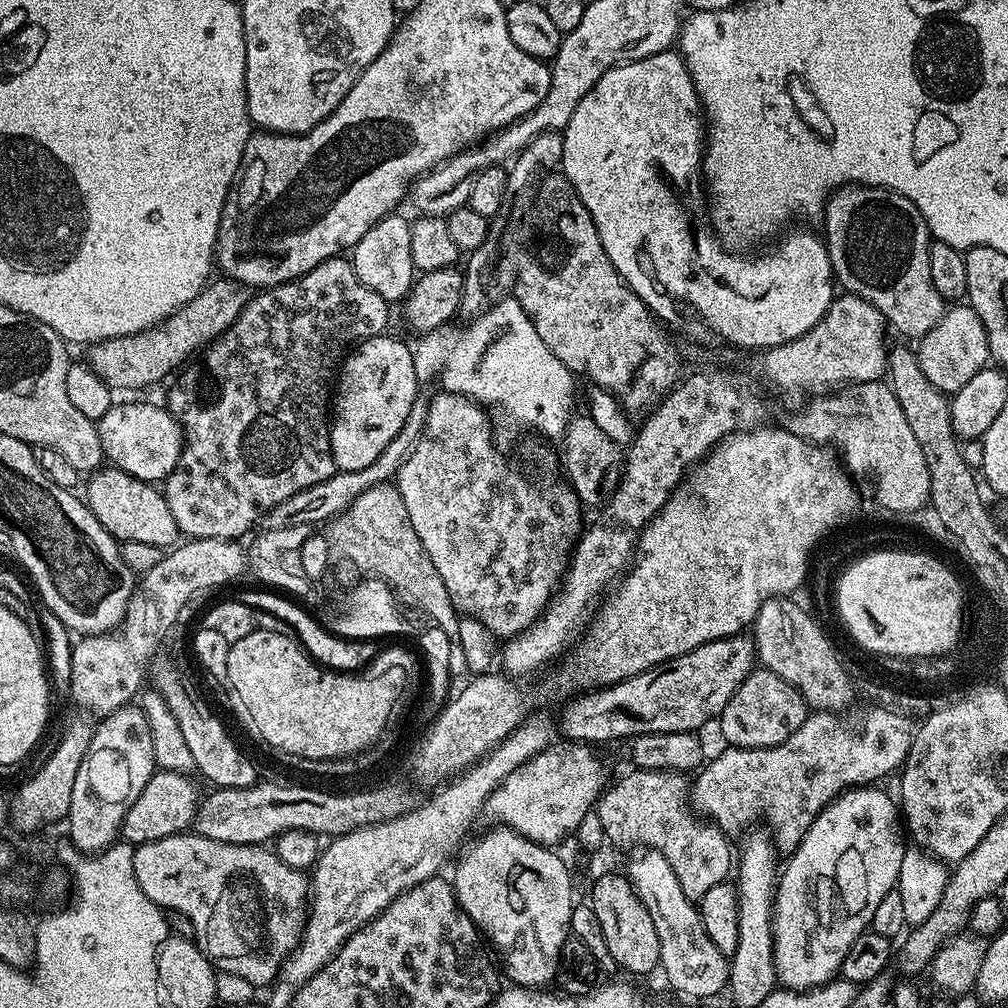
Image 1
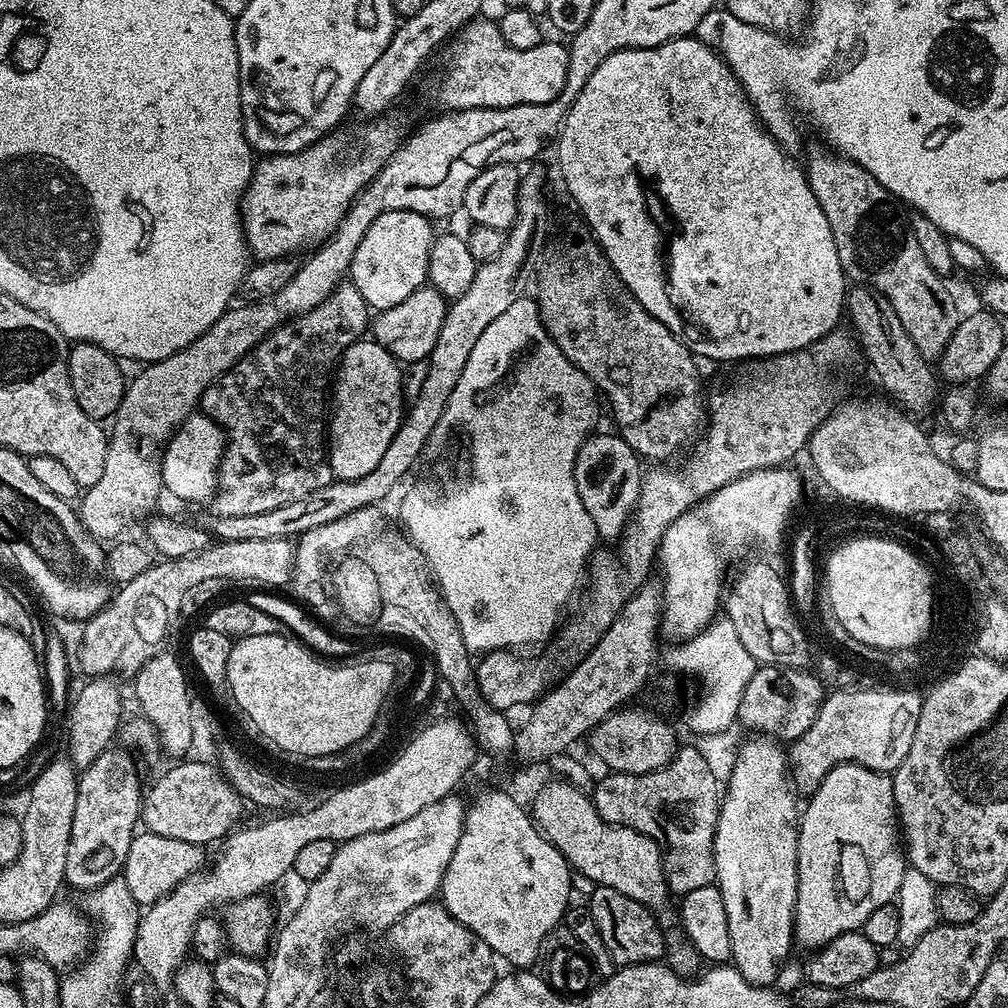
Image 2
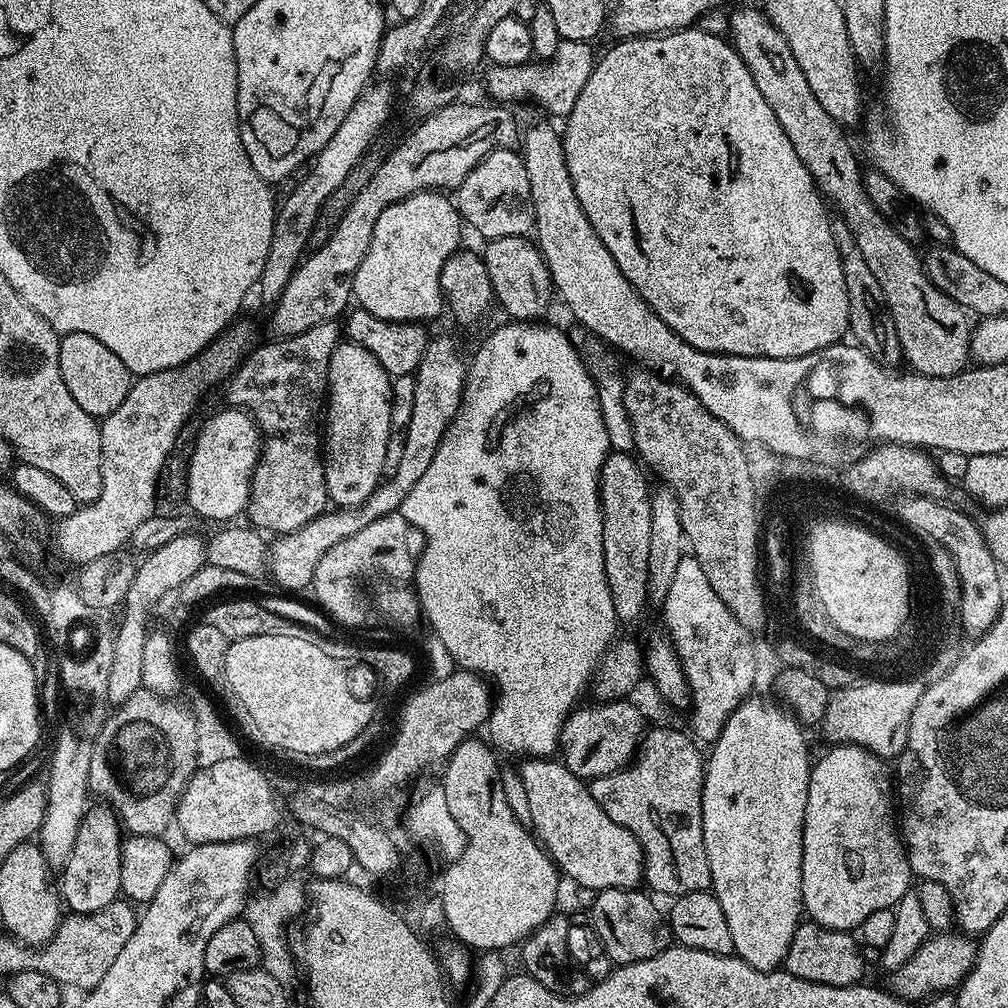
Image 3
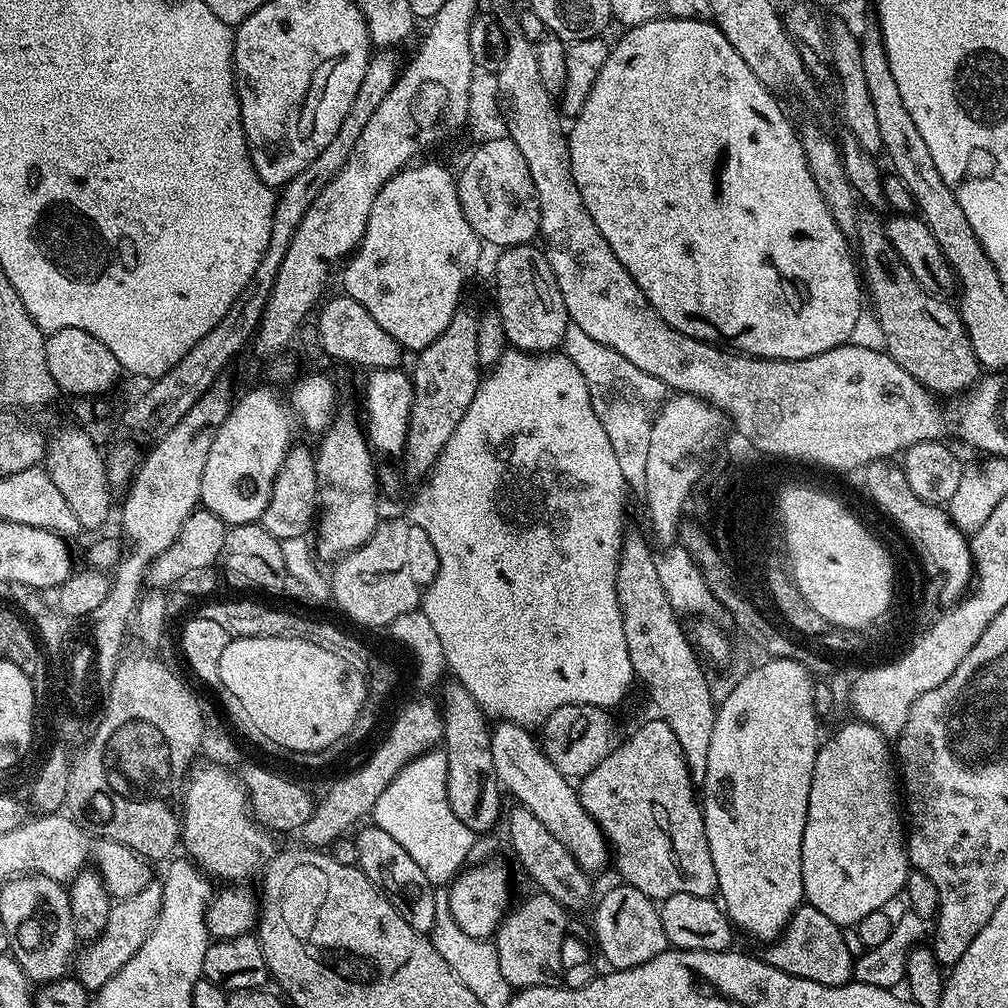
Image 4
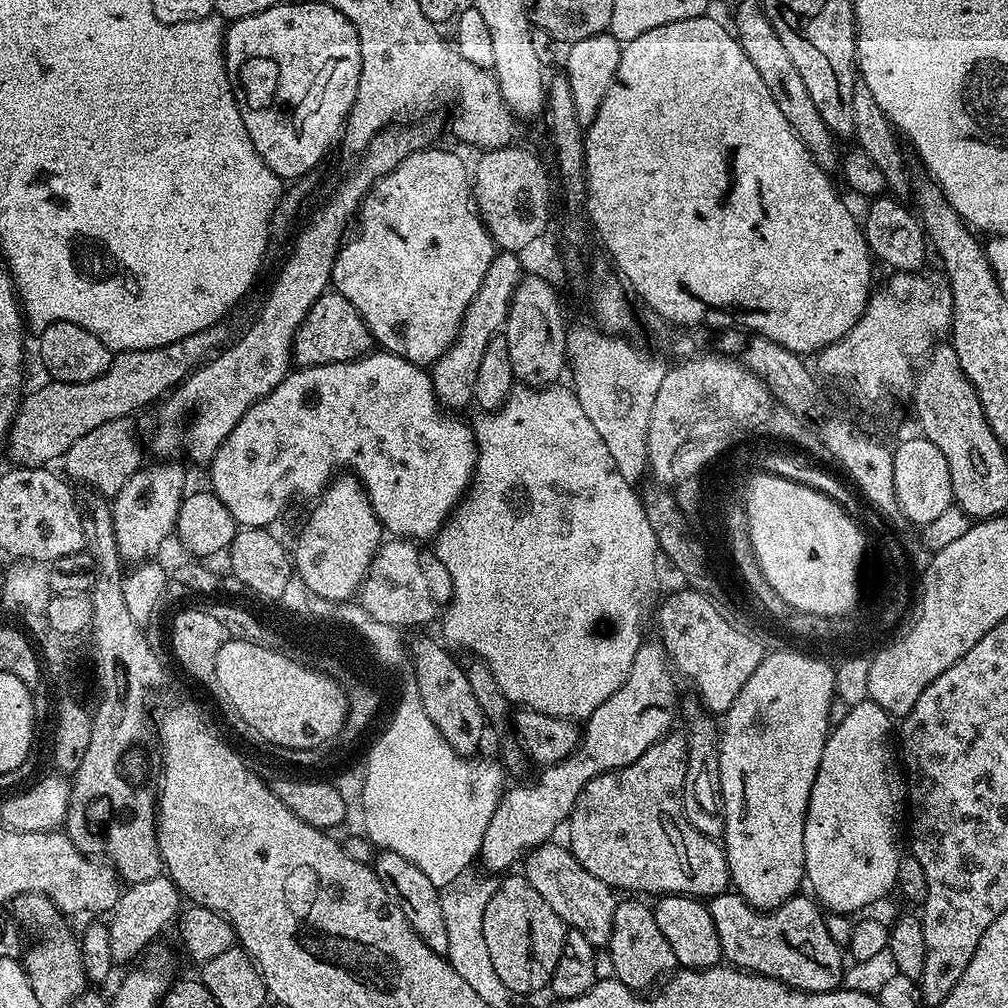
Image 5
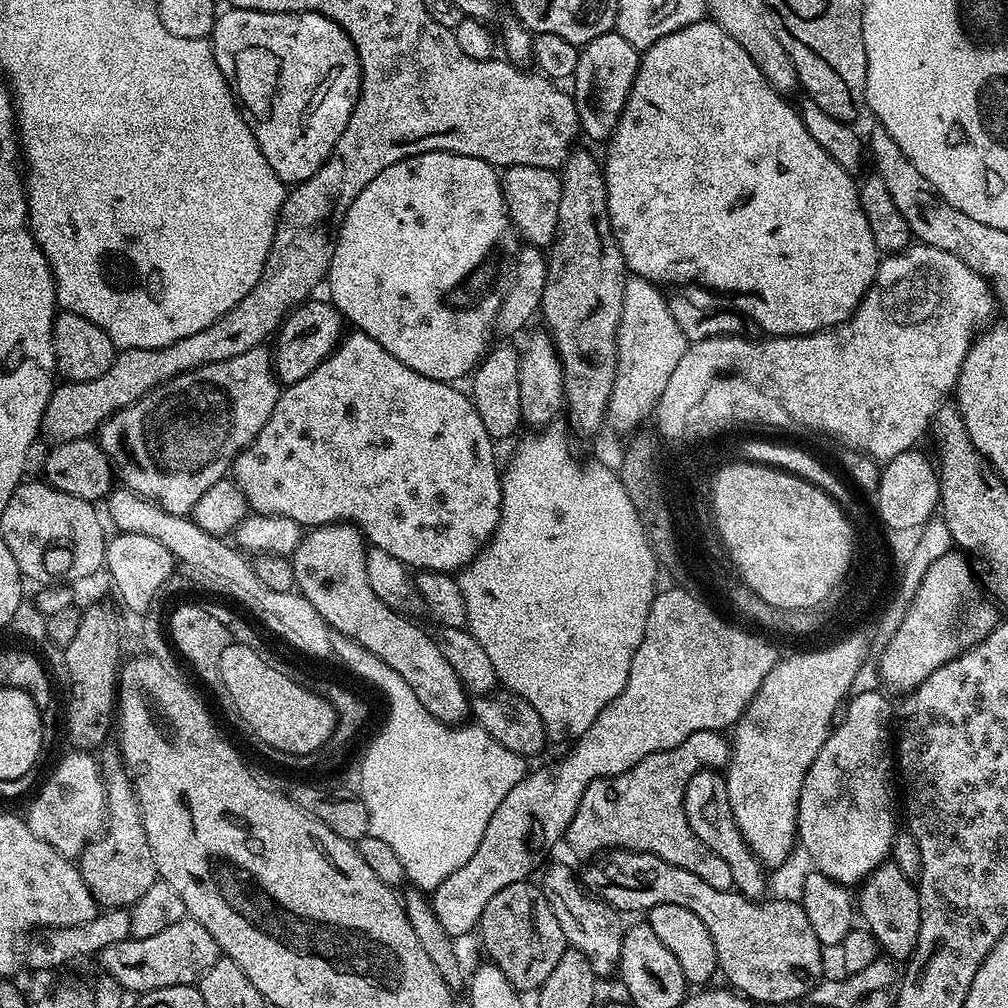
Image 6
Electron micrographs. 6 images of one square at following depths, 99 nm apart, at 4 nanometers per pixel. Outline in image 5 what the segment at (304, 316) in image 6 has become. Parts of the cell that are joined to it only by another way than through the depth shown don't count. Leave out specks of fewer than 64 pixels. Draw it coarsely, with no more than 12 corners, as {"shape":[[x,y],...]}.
{"shape":[[329,290],[292,343],[299,367],[358,360],[374,341],[362,314]]}

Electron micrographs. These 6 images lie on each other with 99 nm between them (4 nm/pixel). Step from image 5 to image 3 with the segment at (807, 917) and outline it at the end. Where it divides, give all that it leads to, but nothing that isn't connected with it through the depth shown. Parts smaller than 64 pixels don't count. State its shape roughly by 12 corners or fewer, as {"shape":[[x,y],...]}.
{"shape":[[801,922],[782,968],[845,988],[865,979],[851,931]]}

